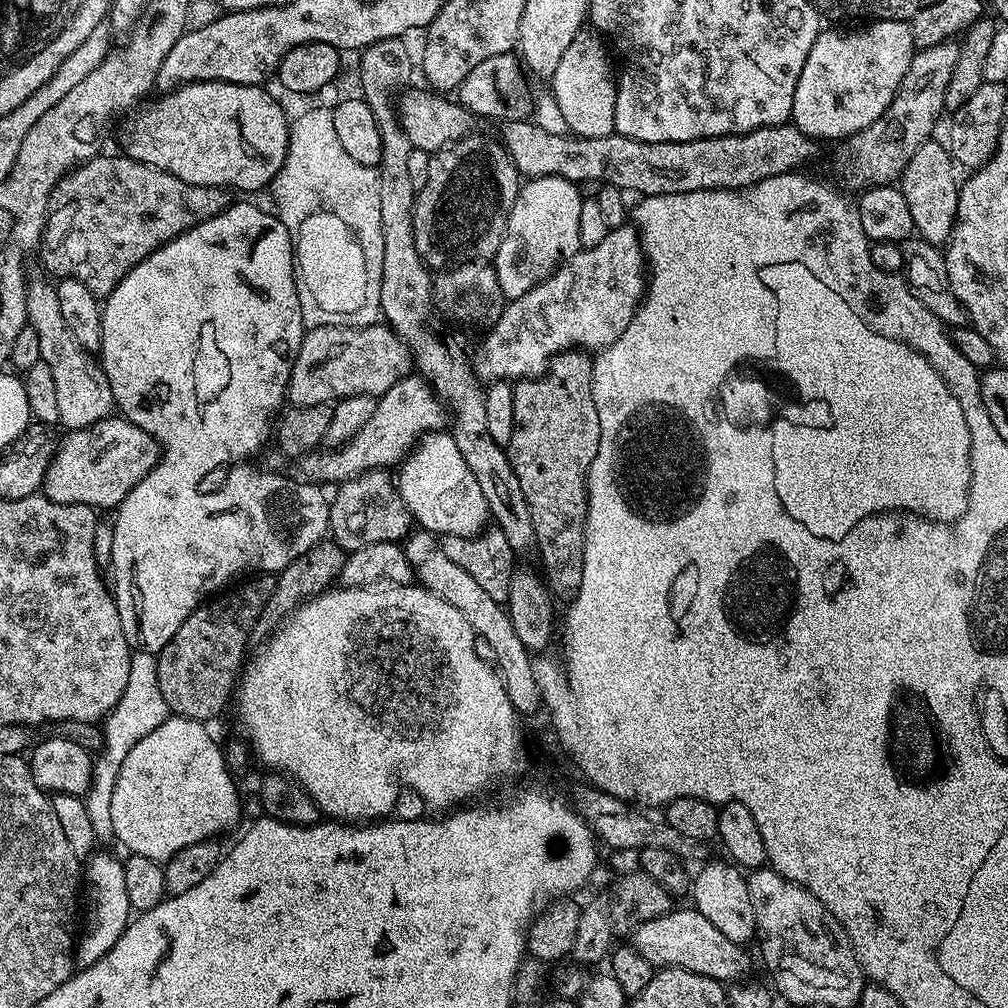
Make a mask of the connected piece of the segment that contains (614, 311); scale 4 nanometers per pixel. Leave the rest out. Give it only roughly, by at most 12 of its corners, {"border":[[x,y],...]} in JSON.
{"border":[[608,228],[471,353],[481,381],[532,379],[610,346],[640,308],[646,261]]}

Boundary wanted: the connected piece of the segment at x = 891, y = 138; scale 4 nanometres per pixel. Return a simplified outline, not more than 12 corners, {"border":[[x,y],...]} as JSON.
{"border":[[956,40],[913,51],[890,106],[835,145],[845,189],[899,181],[945,115]]}

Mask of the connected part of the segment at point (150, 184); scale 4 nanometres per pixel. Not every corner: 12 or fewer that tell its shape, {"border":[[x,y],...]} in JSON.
{"border":[[127,154],[60,181],[42,249],[107,298],[163,244],[226,211]]}

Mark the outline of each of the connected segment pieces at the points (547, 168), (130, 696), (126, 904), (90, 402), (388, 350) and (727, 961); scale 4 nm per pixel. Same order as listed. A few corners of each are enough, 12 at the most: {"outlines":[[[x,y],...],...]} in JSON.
{"outlines":[[[789,122],[690,142],[498,133],[521,177],[641,197],[743,190],[817,141]],[[136,652],[82,797],[101,845],[126,754],[169,715],[156,656]],[[100,851],[82,872],[88,921],[77,969],[94,966],[133,915],[121,857]],[[27,281],[28,324],[54,374],[59,427],[114,412],[97,357],[70,334],[55,283]],[[387,323],[308,328],[289,405],[379,398],[413,371]],[[677,907],[631,933],[653,969],[740,982],[751,970],[695,907]]]}

